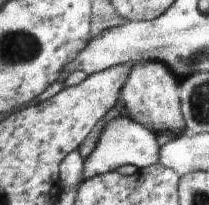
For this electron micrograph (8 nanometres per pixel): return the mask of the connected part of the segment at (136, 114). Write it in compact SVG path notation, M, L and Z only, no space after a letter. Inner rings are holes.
M162 62L134 64L122 89L120 101L132 121L148 127L156 134L172 133L178 136L186 133L186 120L180 115L181 101L178 101L176 77L168 69L164 69Z

